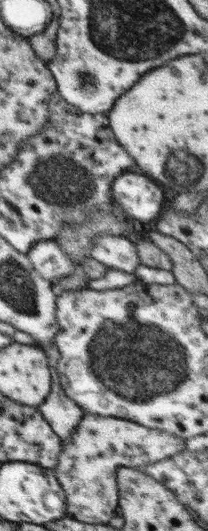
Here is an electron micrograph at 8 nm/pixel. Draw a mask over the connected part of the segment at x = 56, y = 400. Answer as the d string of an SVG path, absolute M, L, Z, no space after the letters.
M50 366L50 369L51 392L38 406L38 410L61 441L69 441L77 430L76 426L82 420L84 411L63 392L55 366Z

